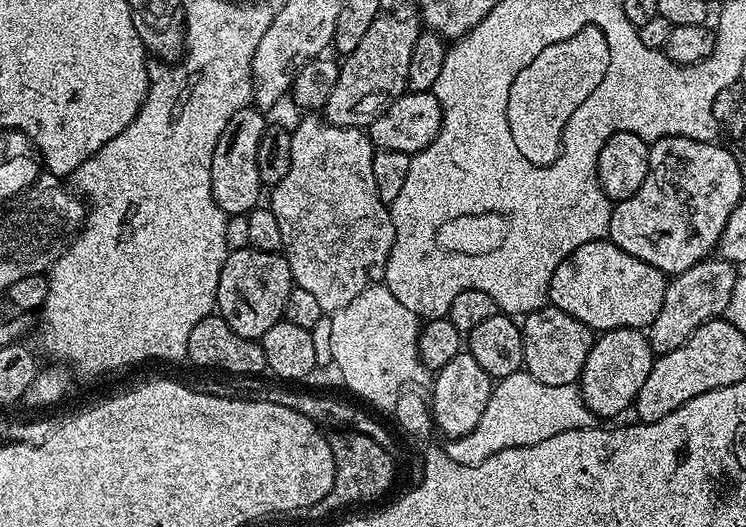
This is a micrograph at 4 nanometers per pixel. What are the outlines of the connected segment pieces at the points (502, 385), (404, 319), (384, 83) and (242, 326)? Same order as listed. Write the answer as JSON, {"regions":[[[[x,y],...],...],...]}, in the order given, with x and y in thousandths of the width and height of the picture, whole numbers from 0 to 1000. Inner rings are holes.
{"regions":[[[[698,702],[672,713],[661,727],[660,753],[651,763],[651,778],[646,778],[646,793],[641,793],[641,808],[635,808],[630,824],[602,833],[598,865],[615,880],[639,880],[680,850],[716,846],[732,839],[732,831],[743,831],[749,820],[791,812],[795,805],[794,782],[772,729],[732,732]]],[[[507,537],[485,550],[480,565],[469,571],[469,581],[444,594],[444,603],[445,691],[456,704],[462,732],[475,750],[484,751],[489,769],[524,776],[551,731],[547,727],[566,708],[560,672],[563,602],[544,588],[513,537]]],[[[547,27],[509,28],[496,47],[496,57],[491,57],[480,95],[460,108],[453,156],[448,156],[448,173],[437,186],[437,201],[432,207],[438,233],[454,243],[492,245],[535,182],[542,180],[550,140],[550,102],[566,59],[562,28],[542,28]]],[[[345,471],[307,476],[292,528],[288,590],[324,641],[349,645],[381,598],[383,565],[393,546],[386,493],[375,478],[353,478]]]]}

